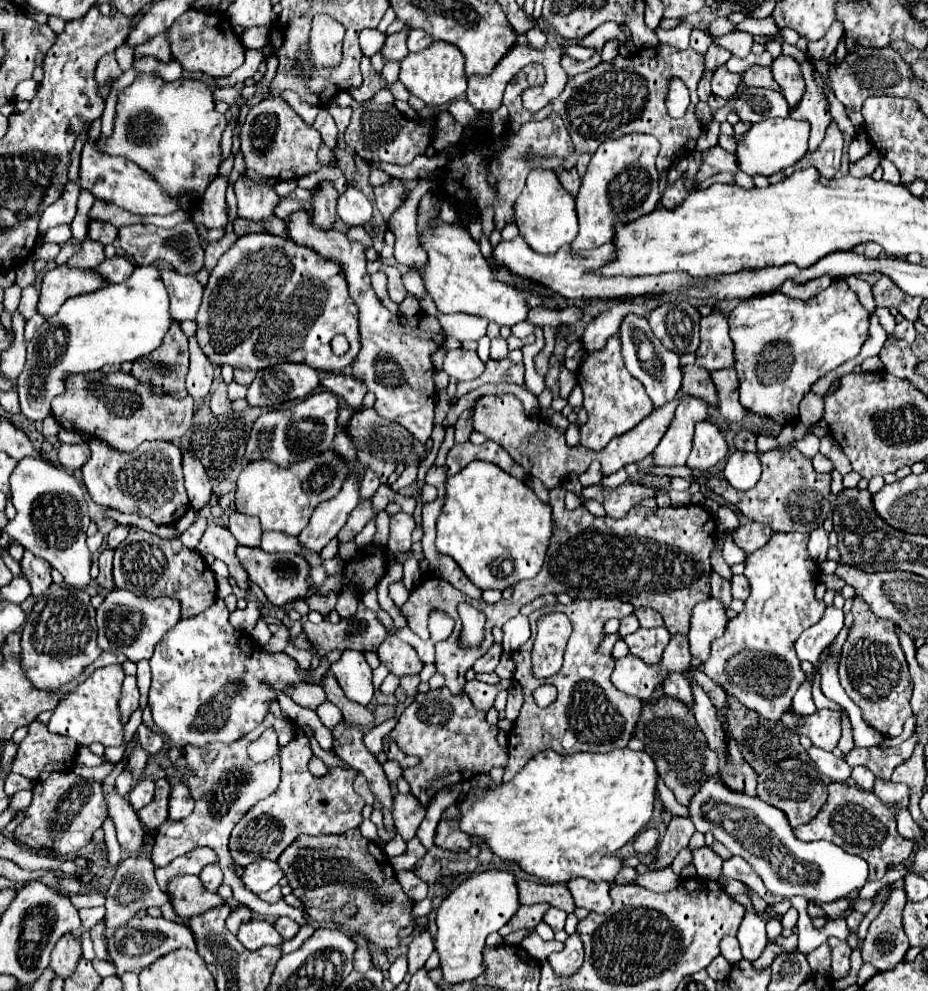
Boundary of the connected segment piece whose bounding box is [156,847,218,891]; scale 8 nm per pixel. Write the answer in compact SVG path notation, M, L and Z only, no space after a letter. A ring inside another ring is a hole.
M198 847L192 853L186 853L186 855L174 859L172 863L168 863L164 867L158 867L156 869L156 881L162 887L162 891L167 891L168 883L170 883L172 877L186 875L186 873L198 875L206 863L215 863L217 861L218 857L216 853L212 853L212 849Z

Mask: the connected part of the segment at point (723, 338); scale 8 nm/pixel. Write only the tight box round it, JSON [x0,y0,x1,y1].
[696,311,736,373]

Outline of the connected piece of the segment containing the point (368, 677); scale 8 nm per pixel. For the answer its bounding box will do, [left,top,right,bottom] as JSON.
[330,649,374,705]

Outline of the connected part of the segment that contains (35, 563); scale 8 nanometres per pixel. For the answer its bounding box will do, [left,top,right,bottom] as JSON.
[22,549,52,597]

